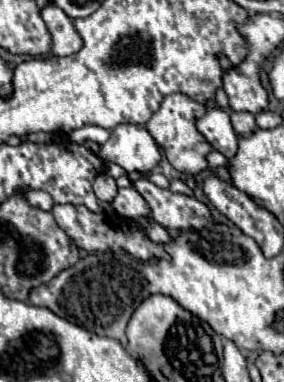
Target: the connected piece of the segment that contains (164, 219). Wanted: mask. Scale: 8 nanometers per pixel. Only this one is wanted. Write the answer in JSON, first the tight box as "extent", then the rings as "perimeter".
{"extent":[116,175,213,231],"perimeter":[[[127,175],[119,177],[116,184],[118,188],[133,185],[147,201],[152,219],[165,229],[199,231],[205,225],[213,223],[209,207],[197,201],[195,197],[187,197],[181,193],[172,193],[169,189],[161,189],[147,179],[131,181]]]}

